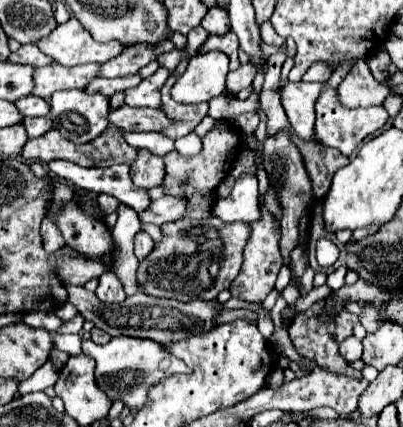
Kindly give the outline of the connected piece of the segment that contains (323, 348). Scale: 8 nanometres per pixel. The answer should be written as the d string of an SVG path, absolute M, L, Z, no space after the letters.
M323 300L315 302L307 312L297 314L297 316L293 318L293 322L291 322L291 326L289 326L289 336L291 336L291 342L293 342L295 350L297 350L299 354L303 354L305 358L315 360L315 364L317 364L319 368L327 370L327 372L343 374L343 376L349 376L349 378L353 378L353 380L363 380L363 374L361 374L359 370L351 368L351 366L345 362L345 358L341 358L341 354L339 354L339 344L341 344L341 340L353 336L353 326L359 322L359 318L357 318L355 314L343 310L333 322L321 322L319 316L317 316L317 314L321 312L321 308L323 308Z

